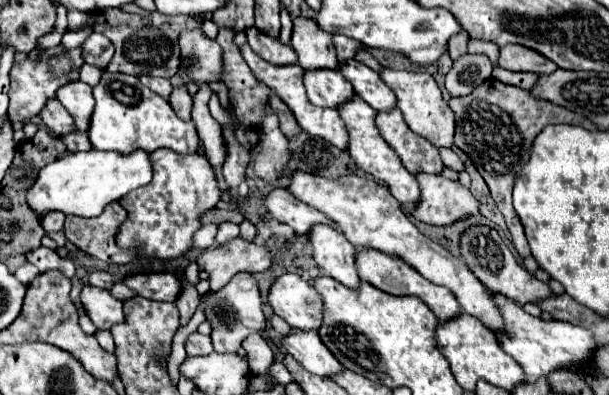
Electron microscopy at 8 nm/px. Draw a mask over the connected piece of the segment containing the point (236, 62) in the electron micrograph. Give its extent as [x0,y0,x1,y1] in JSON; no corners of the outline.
[217,29,271,127]

